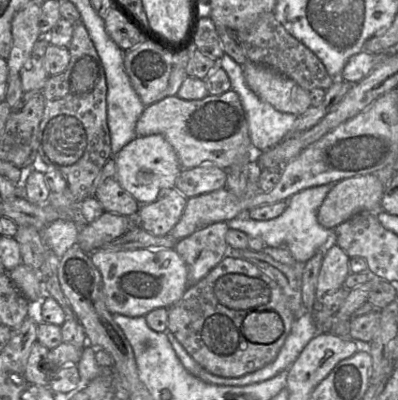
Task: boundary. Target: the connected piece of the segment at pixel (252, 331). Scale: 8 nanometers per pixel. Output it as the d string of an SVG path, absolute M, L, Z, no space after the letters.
M275 311L251 312L242 322L244 336L253 343L269 344L283 333L284 325Z

